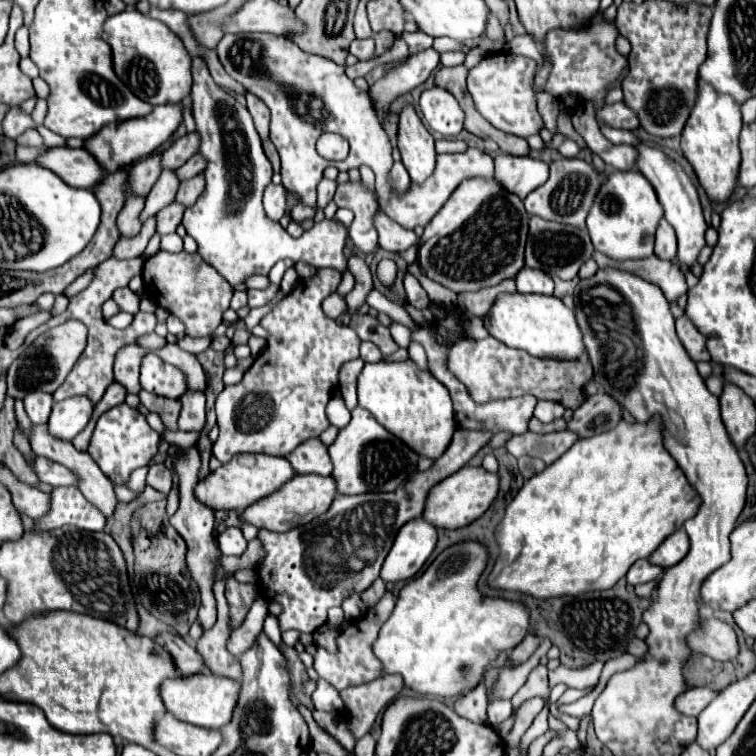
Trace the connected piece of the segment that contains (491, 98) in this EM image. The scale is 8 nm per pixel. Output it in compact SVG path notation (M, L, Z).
M509 50L487 54L477 66L469 70L467 88L475 102L477 112L489 120L495 128L527 138L531 134L539 134L543 128L543 118L537 110L537 94L533 88L533 76L537 70L537 62L527 56L513 54Z

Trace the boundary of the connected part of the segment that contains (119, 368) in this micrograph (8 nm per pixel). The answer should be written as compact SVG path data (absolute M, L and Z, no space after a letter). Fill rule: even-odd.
M125 346L115 356L115 380L119 384L123 384L133 394L137 394L141 390L141 386L139 386L139 366L141 366L141 360L145 358L145 354L149 354L149 352L159 354L157 350L151 350L151 348Z

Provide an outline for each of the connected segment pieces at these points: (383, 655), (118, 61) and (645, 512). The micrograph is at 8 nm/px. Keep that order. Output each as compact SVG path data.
M465 540L445 548L419 578L401 588L395 610L383 624L379 638L373 644L373 652L383 662L385 674L401 674L405 686L421 696L463 696L483 680L483 672L497 652L513 650L525 638L529 630L529 610L525 604L505 598L491 598L477 588L487 560L489 550L485 544L477 540Z
M125 10L107 18L103 38L113 50L115 74L141 100L153 106L177 104L191 92L191 56L181 38L163 22L153 20L137 10Z
M653 416L653 420L649 420L645 424L641 424L641 422L629 424L629 422L621 420L621 424L617 424L617 428L613 428L613 430L609 430L605 434L591 436L591 438L579 438L559 460L555 460L543 472L539 472L533 478L529 478L521 486L521 490L517 492L513 502L507 506L503 522L497 528L497 540L499 540L501 554L499 554L497 562L495 562L495 570L489 576L489 584L493 588L501 588L501 590L525 592L525 594L531 594L535 598L575 596L575 594L581 594L581 592L607 590L607 588L615 586L637 560L649 558L661 546L661 542L667 536L671 536L673 532L677 532L683 526L685 520L695 516L697 508L701 506L701 496L697 496L697 490L691 486L691 482L683 474L683 470L677 466L673 456L663 446L663 430L665 430L665 426L661 424L661 416Z

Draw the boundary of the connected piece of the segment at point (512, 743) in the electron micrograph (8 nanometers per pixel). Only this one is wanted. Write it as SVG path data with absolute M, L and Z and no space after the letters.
M531 698L527 702L523 702L517 712L515 712L515 722L511 732L507 734L507 748L515 748L521 740L521 736L527 732L527 728L533 724L535 716L543 710L543 700L541 698Z

